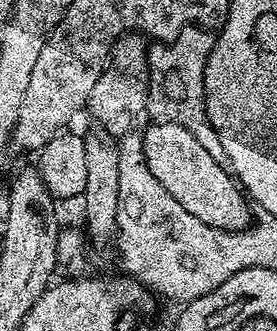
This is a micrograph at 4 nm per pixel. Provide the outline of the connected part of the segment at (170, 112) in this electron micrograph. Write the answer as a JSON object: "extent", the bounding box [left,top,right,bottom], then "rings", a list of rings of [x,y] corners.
{"extent":[147,25,228,164],"rings":[[[190,25],[173,39],[158,42],[149,47],[150,87],[147,111],[153,114],[154,120],[163,123],[178,123],[187,129],[215,157],[215,161],[228,164],[227,152],[219,141],[219,133],[215,133],[215,125],[211,125],[211,117],[207,117],[205,104],[205,66],[215,42],[212,30]]]}

